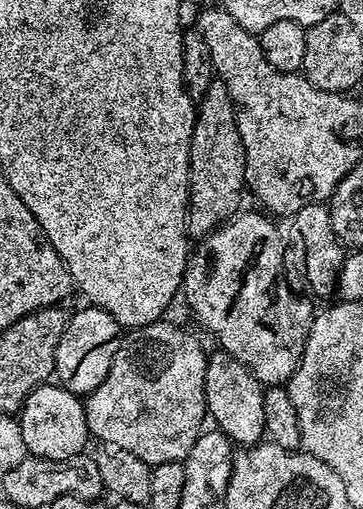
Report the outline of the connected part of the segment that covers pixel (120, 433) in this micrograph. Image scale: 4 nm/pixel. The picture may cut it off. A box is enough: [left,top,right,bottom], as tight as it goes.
[85,323,208,466]

